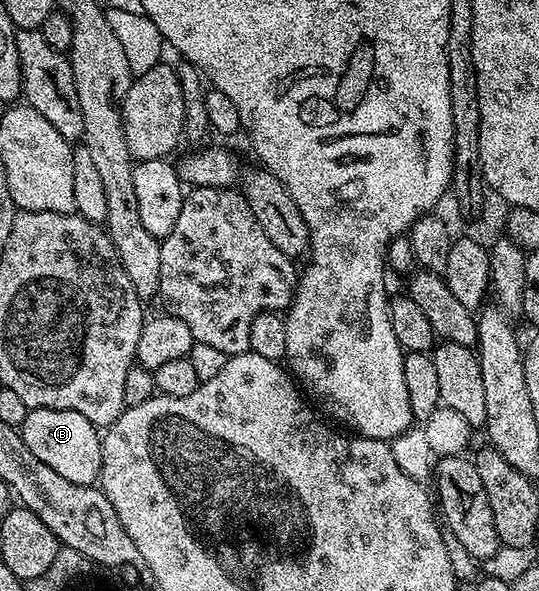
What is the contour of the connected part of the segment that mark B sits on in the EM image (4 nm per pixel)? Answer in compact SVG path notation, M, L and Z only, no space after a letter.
M29 410L22 437L33 459L58 472L58 476L66 476L66 480L83 486L93 485L99 479L102 438L86 416L73 410Z

